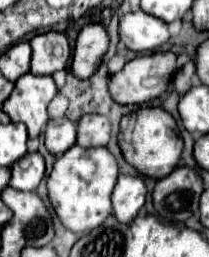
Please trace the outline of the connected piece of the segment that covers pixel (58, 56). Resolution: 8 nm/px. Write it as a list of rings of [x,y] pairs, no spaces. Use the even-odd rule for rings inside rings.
[[[42,33],[32,41],[32,71],[34,75],[52,75],[54,71],[66,69],[70,59],[70,45],[64,33]]]

